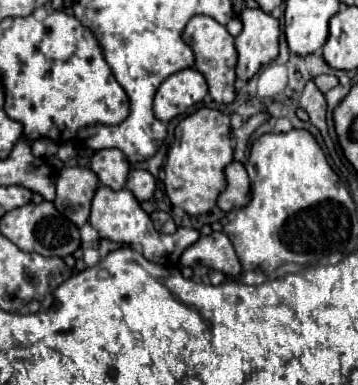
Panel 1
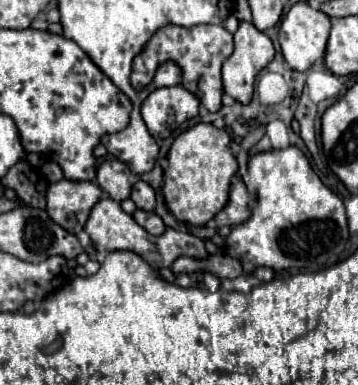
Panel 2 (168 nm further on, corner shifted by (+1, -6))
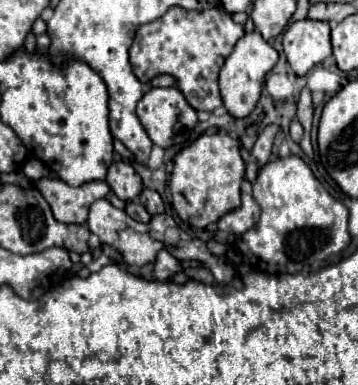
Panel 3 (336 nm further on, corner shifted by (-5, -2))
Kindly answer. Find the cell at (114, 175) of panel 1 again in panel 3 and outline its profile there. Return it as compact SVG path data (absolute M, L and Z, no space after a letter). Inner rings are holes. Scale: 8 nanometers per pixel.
M118 160L118 162L110 164L106 182L114 190L114 194L120 200L126 200L126 202L134 200L142 190L142 180L136 174L134 166L130 162L124 162L124 160Z

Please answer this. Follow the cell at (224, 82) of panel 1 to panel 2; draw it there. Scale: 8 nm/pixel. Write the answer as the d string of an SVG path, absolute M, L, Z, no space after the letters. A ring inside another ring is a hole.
M166 24L164 28L154 32L154 36L146 42L144 50L132 60L130 82L136 90L142 90L144 86L148 86L152 82L154 72L160 64L164 64L168 60L174 60L182 70L182 86L188 92L192 92L208 112L218 112L220 110L220 100L222 100L222 94L224 94L220 68L222 68L222 62L232 52L234 52L232 34L224 26L198 24L198 26L192 26L192 28L184 28L184 26L176 26L176 24Z

